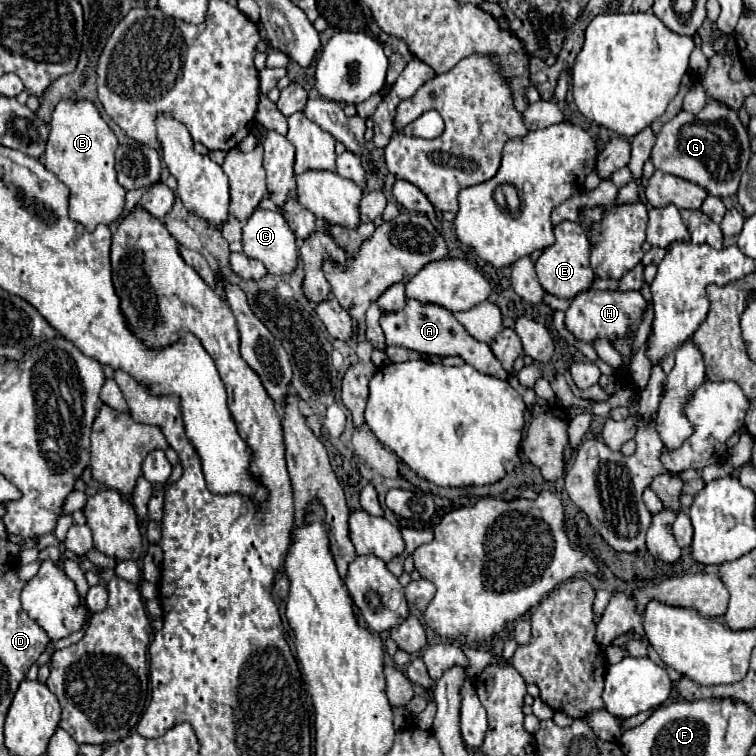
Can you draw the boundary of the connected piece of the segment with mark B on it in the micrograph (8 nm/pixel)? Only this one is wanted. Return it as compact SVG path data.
M62 100L50 122L50 138L44 152L44 166L56 174L56 178L70 188L70 218L80 222L88 232L96 226L112 226L122 218L126 190L116 182L114 152L118 140L110 126L102 120L92 102Z

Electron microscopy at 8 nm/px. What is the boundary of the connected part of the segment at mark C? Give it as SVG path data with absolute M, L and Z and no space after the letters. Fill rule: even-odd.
M256 208L256 212L248 218L248 222L242 228L242 244L244 244L244 254L264 262L270 274L280 276L296 268L296 260L298 260L296 236L280 212Z

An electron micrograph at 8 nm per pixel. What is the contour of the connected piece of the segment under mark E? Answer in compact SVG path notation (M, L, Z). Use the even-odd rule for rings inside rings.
M560 222L554 226L556 242L546 248L540 258L536 260L536 274L540 280L540 286L558 298L574 298L576 294L590 288L594 280L594 272L590 268L588 256L590 256L590 240L588 232L578 222Z

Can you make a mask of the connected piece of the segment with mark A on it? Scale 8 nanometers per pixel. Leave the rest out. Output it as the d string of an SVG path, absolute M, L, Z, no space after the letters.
M406 300L406 306L396 312L382 312L380 326L386 338L386 346L402 346L408 350L416 350L420 354L428 356L460 356L466 364L474 366L482 374L490 374L496 378L506 380L508 374L504 372L502 364L492 354L490 346L478 340L472 340L468 332L464 332L464 326L454 318L454 314L438 304L424 304L420 300Z

